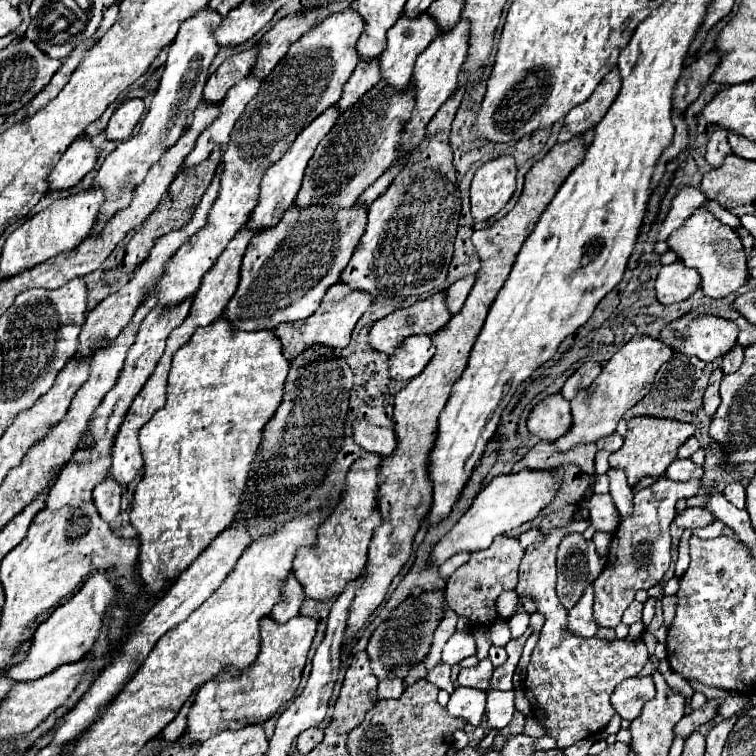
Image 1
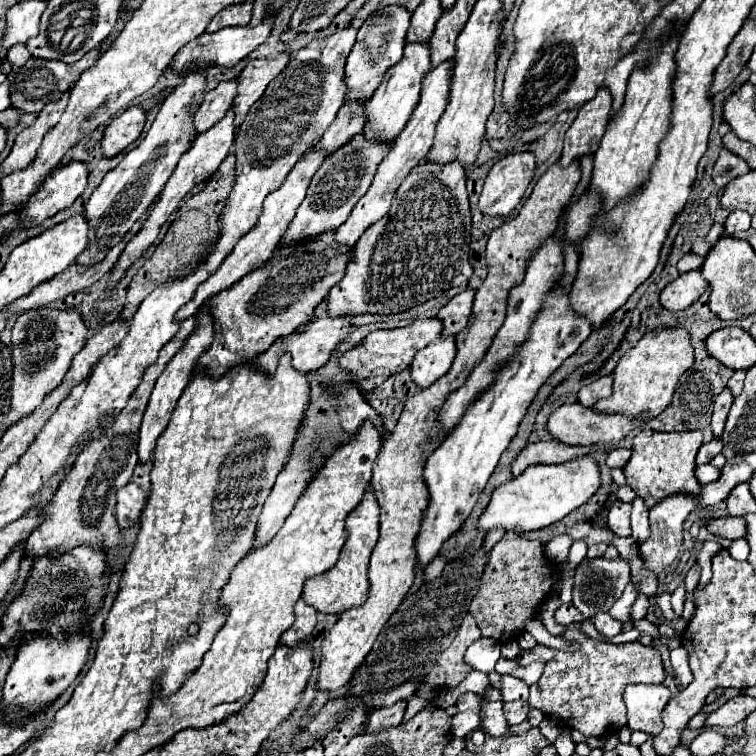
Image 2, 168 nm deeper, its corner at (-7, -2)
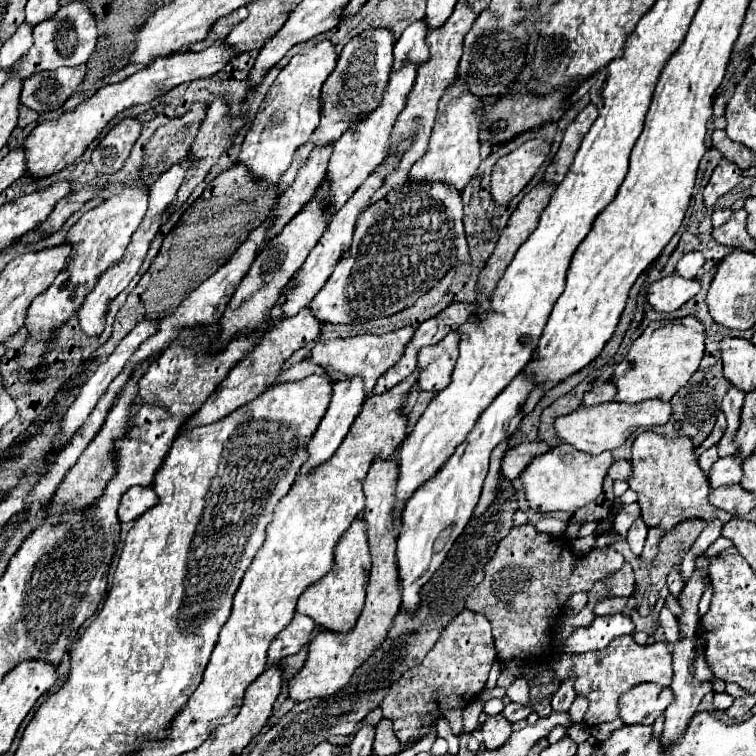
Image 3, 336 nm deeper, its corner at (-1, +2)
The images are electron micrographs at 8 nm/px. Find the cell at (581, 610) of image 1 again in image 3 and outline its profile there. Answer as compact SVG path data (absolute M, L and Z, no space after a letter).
M612 614L612 616L598 616L592 626L574 630L572 642L576 652L566 652L566 654L582 654L582 652L592 652L592 650L602 650L606 648L616 636L632 634L634 632L634 622L630 616L624 614Z

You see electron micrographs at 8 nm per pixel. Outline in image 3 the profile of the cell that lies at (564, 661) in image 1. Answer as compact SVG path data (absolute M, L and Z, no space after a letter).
M632 636L614 638L604 650L588 652L588 654L558 654L556 660L550 662L554 676L564 680L568 674L576 674L576 694L590 700L590 708L584 716L584 724L590 728L612 722L618 718L618 700L630 688L642 682L656 682L660 686L670 686L672 682L672 652L664 642L656 642L652 646L638 646Z

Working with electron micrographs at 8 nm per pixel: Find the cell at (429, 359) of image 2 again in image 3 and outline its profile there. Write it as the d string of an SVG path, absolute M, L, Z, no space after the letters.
M450 332L438 344L420 350L420 358L418 358L420 390L440 392L450 384L450 376L458 360L458 342L460 342L460 334Z

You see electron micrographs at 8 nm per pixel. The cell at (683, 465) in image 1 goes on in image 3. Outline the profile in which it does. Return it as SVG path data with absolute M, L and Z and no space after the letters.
M726 456L720 458L712 470L708 472L708 480L712 488L730 488L734 484L740 484L742 480L742 460L738 456Z

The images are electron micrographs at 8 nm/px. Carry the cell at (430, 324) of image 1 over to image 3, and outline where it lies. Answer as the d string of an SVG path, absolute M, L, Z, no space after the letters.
M400 328L396 332L388 332L388 334L382 334L382 336L364 334L364 336L354 336L354 338L336 338L336 340L330 340L330 342L318 342L312 348L308 360L322 366L328 374L332 370L334 380L348 378L352 374L360 374L364 378L364 388L370 394L376 380L380 378L380 374L384 374L390 366L394 366L402 358L406 344L412 340L412 334L414 334L412 328Z

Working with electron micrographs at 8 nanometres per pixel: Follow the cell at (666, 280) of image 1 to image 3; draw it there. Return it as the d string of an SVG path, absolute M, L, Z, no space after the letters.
M680 274L664 276L646 288L648 304L658 312L674 312L700 290L698 280L682 278Z

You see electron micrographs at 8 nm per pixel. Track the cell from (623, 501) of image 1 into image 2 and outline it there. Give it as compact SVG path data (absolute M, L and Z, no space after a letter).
M642 498L632 500L632 538L640 542L648 534L648 506L642 502Z

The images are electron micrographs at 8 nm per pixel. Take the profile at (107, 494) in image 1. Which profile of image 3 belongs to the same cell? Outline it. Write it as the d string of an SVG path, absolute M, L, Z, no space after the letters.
M134 486L122 496L118 518L120 522L134 522L138 516L142 516L146 510L150 510L156 504L158 504L158 496L152 490L152 486L146 486L146 488Z

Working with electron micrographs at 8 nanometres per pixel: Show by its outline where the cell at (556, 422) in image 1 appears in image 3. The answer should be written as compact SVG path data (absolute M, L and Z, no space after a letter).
M660 398L642 400L638 404L608 402L608 404L600 404L600 406L592 406L592 408L582 406L580 410L576 410L576 412L572 412L568 416L560 416L554 426L556 426L556 432L558 432L562 442L574 446L576 450L598 456L598 454L602 454L606 450L614 450L614 448L622 446L640 428L666 424L670 414L672 414L670 402L664 402Z

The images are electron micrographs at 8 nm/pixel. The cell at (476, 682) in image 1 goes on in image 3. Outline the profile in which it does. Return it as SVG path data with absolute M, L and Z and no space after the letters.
M518 678L516 682L510 684L508 688L508 698L512 702L518 702L518 704L528 704L530 702L530 696L528 696L528 682L524 678Z

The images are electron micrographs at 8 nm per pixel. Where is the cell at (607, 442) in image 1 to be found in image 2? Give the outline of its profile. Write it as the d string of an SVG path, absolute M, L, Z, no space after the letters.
M616 448L606 456L606 464L610 468L622 468L630 458L630 450L628 448Z

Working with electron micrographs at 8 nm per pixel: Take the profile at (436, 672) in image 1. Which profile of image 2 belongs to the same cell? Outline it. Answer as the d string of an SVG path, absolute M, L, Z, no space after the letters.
M468 692L465 696L460 696L457 700L456 706L460 712L473 708L480 704L484 698L480 695Z

